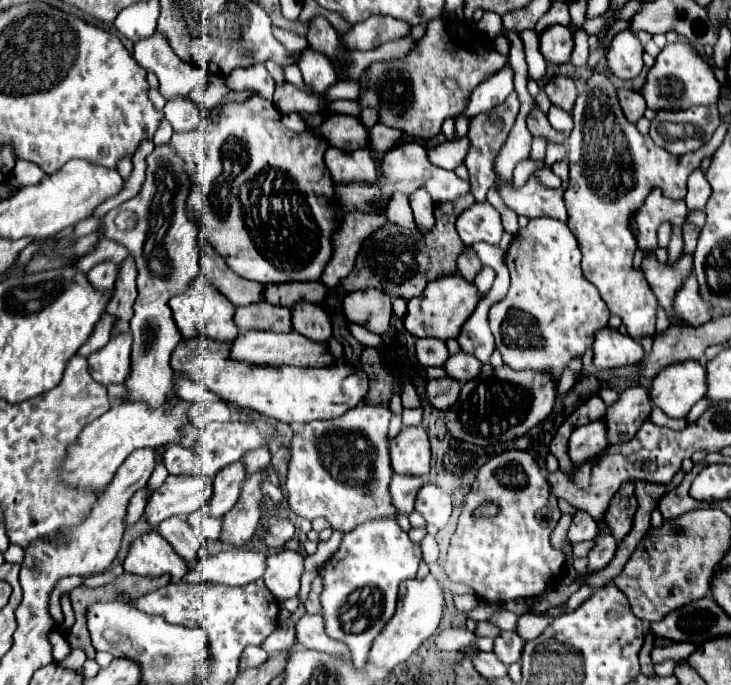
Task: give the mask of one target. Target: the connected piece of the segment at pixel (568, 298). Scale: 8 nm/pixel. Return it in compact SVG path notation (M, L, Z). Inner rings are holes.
M534 218L526 228L522 228L514 244L508 250L508 270L510 270L510 290L506 298L490 308L490 330L496 338L496 348L500 350L504 362L514 370L552 368L558 378L574 356L582 356L594 342L594 334L608 324L610 312L602 302L598 290L584 278L580 268L580 248L566 226L554 218Z

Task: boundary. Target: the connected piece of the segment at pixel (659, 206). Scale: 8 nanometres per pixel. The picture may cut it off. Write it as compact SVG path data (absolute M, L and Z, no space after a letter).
M654 190L646 202L640 206L638 214L636 214L636 222L638 222L638 248L646 250L646 248L658 248L656 242L656 230L662 222L670 222L674 224L684 224L688 214L686 202L674 202L670 198L664 198L658 190Z

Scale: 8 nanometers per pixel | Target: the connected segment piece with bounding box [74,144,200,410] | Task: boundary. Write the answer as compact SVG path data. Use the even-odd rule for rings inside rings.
M164 144L158 146L148 156L146 162L148 162L148 170L142 190L132 200L110 210L104 218L88 218L86 222L80 222L74 228L74 236L80 238L84 234L90 234L100 226L102 220L106 238L120 242L136 258L138 300L134 304L134 316L130 320L130 332L134 336L134 344L130 354L132 360L130 378L126 378L124 382L126 386L124 400L146 402L154 410L166 402L166 394L168 390L172 390L170 356L176 344L182 340L176 322L172 318L168 300L174 294L182 294L182 290L186 290L186 286L194 280L194 276L198 274L200 256L196 254L198 226L186 216L186 196L188 196L190 180L182 170L182 160L168 144ZM124 210L132 210L136 214L136 226L130 230L118 230L118 226L114 224L116 216Z

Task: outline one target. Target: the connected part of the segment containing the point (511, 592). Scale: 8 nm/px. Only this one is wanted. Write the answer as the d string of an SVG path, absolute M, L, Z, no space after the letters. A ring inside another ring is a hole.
M506 450L494 458L490 458L478 472L462 514L458 518L458 528L450 540L450 548L448 548L448 558L444 562L444 570L448 574L448 578L452 582L460 582L470 586L476 596L480 596L486 602L492 604L504 604L508 600L516 600L516 598L536 598L542 592L546 592L546 588L556 580L556 576L560 574L560 570L564 568L564 554L554 550L550 546L550 534L556 528L556 522L560 518L560 508L558 508L558 500L556 496L550 492L550 484L546 482L546 476L538 464L538 460L526 452L526 450ZM484 502L494 502L500 506L500 514L494 518L474 518L474 510Z

